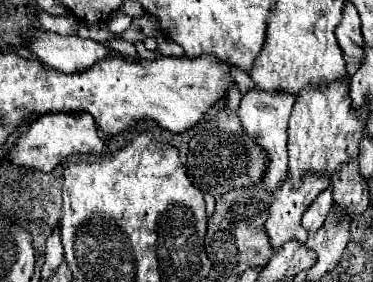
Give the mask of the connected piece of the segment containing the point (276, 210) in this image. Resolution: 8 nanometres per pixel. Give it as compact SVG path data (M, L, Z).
M289 178L285 180L285 186L281 186L277 198L273 198L269 218L265 222L273 250L281 250L291 240L305 244L307 232L301 226L301 218L317 194L325 188L329 188L329 182L325 182L325 178L309 178L301 190L289 190Z

